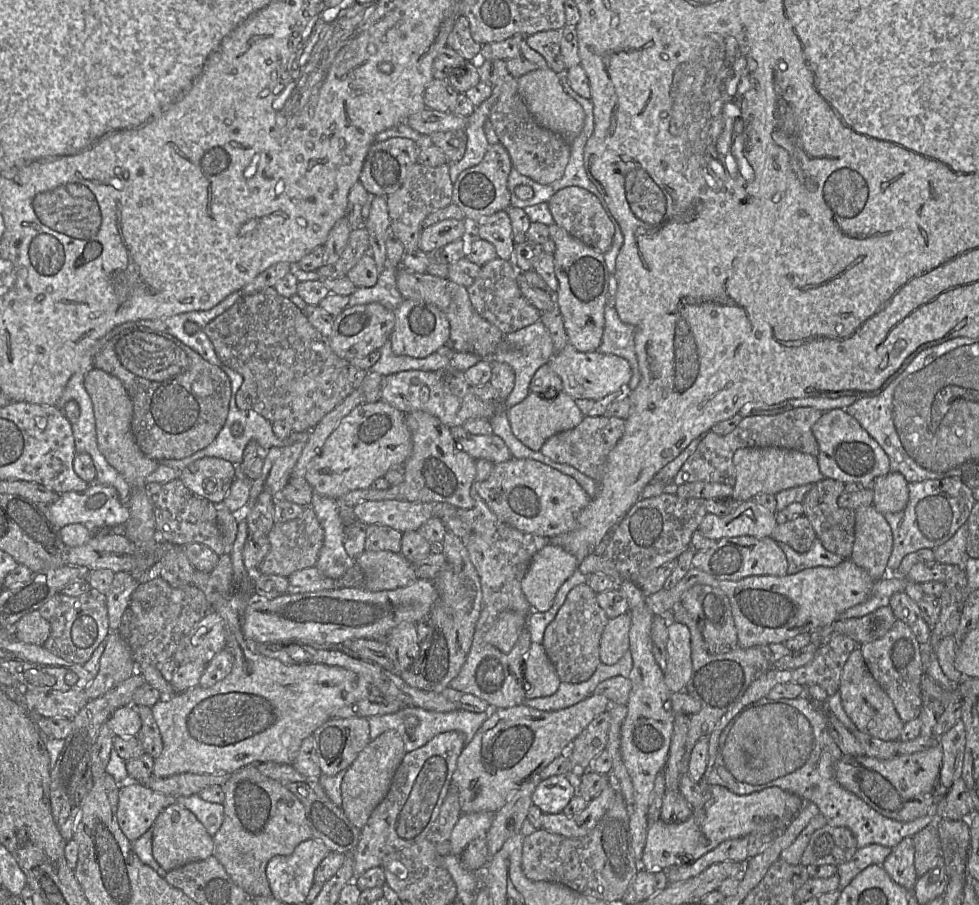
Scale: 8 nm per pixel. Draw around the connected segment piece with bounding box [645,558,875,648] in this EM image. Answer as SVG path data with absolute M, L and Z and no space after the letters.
M851 558L843 559L835 567L818 566L791 575L749 576L736 581L717 580L692 567L673 588L662 588L647 595L646 605L653 615L666 616L683 593L697 584L719 588L727 595L737 630L738 646L750 648L784 643L799 634L828 626L845 610L864 602L871 594L875 581Z

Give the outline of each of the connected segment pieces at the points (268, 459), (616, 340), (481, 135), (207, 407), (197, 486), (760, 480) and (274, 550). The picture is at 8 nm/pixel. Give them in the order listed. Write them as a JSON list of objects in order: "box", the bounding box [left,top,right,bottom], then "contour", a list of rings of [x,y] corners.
[{"box":[233,441,306,521],"contour":[[[298,441],[290,446],[272,447],[266,452],[261,476],[252,481],[249,501],[233,512],[239,521],[246,521],[258,495],[268,492],[279,498],[283,487],[289,482],[292,470],[306,442]]]},{"box":[597,306,639,372],"contour":[[[605,306],[604,318],[602,342],[597,351],[622,357],[628,361],[632,372],[639,372],[634,343],[635,327],[621,321],[613,306]]]},{"box":[449,84,500,183],"contour":[[[500,84],[492,87],[488,99],[476,106],[467,118],[465,134],[467,136],[466,151],[461,160],[450,163],[449,176],[454,183],[465,169],[478,165],[484,158],[489,143],[484,132],[484,124],[489,119],[490,110],[500,94]]]},{"box":[94,322,231,461],"contour":[[[127,322],[117,326],[116,333],[111,336],[110,341],[108,341],[102,350],[96,355],[94,359],[94,368],[103,370],[106,373],[115,376],[124,385],[133,403],[133,418],[131,424],[132,433],[140,450],[150,459],[160,461],[189,457],[210,445],[216,439],[226,422],[231,399],[231,383],[229,377],[219,367],[210,364],[197,352],[175,337],[169,335],[167,332],[159,330],[158,328],[142,326],[141,324],[133,322]]]},{"box":[179,457,238,505],"contour":[[[216,457],[199,459],[182,469],[179,478],[194,494],[221,505],[232,483],[238,477],[238,466]]]},{"box":[732,447,822,502],"contour":[[[778,447],[741,448],[733,455],[736,482],[732,498],[738,502],[753,499],[757,494],[776,495],[782,490],[805,484],[816,484],[822,475],[817,457],[792,449]]]},{"box":[258,507,324,577],"contour":[[[305,507],[298,518],[274,523],[268,534],[270,549],[258,567],[259,574],[290,577],[293,573],[315,566],[324,543],[324,530],[312,507]]]}]

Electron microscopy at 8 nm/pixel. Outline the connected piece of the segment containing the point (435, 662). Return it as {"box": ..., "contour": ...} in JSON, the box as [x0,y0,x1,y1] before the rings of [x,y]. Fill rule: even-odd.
{"box":[347,531,482,693],"contour":[[[447,531],[441,544],[434,547],[444,554],[447,565],[437,577],[429,580],[437,590],[437,598],[428,615],[429,633],[420,642],[419,655],[414,662],[407,669],[398,670],[384,641],[357,639],[348,642],[347,646],[352,653],[380,665],[411,687],[441,693],[458,675],[469,654],[481,612],[482,591],[479,575],[459,537]]]}

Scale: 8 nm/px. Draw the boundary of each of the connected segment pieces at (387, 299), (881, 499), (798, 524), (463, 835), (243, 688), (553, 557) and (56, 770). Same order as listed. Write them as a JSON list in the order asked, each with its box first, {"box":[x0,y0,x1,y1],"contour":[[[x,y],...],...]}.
[{"box":[347,265,403,311],"contour":[[[386,265],[380,271],[377,283],[374,286],[356,288],[355,291],[348,296],[347,307],[378,302],[385,308],[394,311],[403,301],[403,297],[396,285],[398,267],[399,266]]]},{"box":[873,471,908,512],"contour":[[[890,471],[874,479],[873,506],[878,512],[900,512],[908,501],[908,482],[901,473]]]},{"box":[771,515,816,553],"contour":[[[805,515],[778,524],[771,537],[777,542],[783,542],[799,553],[807,552],[816,539],[816,532]]]},{"box":[450,812,495,856],"contour":[[[495,812],[462,813],[450,834],[451,854],[460,856],[470,841],[486,834]]]},{"box":[151,571,371,778],"contour":[[[196,571],[192,579],[192,585],[200,588],[204,592],[206,599],[211,606],[211,611],[217,612],[222,617],[226,632],[226,649],[233,654],[234,665],[230,674],[228,674],[223,680],[217,682],[215,685],[209,688],[202,688],[200,686],[193,687],[185,692],[174,694],[172,698],[163,698],[151,707],[152,714],[160,730],[163,742],[162,753],[158,758],[155,759],[153,768],[153,775],[158,778],[164,778],[181,773],[214,775],[221,773],[233,774],[249,764],[259,764],[262,762],[292,764],[296,758],[302,741],[308,736],[312,735],[318,727],[330,720],[334,711],[344,706],[366,699],[371,694],[371,687],[368,682],[362,676],[348,669],[326,664],[286,665],[277,659],[268,658],[258,654],[254,650],[254,647],[245,639],[242,633],[241,619],[235,607],[235,599],[231,597],[224,597],[215,591],[210,586],[209,576],[210,573]]]},{"box":[522,544,579,611],"contour":[[[548,544],[538,551],[522,580],[522,591],[532,611],[547,611],[561,585],[570,578],[579,561],[562,547]]]},{"box":[50,670,145,842],"contour":[[[137,670],[131,677],[115,686],[105,694],[90,700],[73,718],[72,730],[65,738],[56,762],[50,772],[50,804],[53,819],[62,837],[68,842],[74,836],[75,826],[78,821],[82,802],[92,786],[90,768],[91,752],[97,741],[102,725],[119,707],[131,705],[134,692],[145,682],[144,677]]]}]

